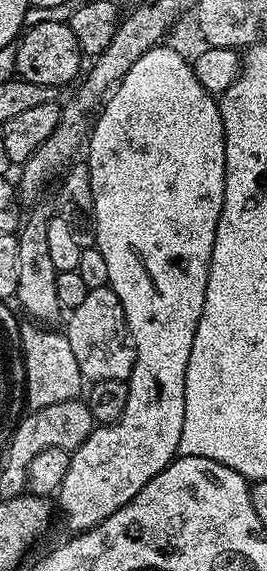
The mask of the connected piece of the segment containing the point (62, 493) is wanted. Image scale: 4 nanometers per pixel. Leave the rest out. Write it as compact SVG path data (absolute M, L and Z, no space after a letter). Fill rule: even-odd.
M158 45L143 53L131 69L121 78L120 83L113 88L108 99L105 100L94 124L93 130L87 136L87 162L91 173L91 193L93 194L93 209L91 223L95 228L95 245L107 264L108 286L119 297L123 305L125 320L129 326L129 338L133 340L133 348L137 356L133 371L127 380L129 392L127 405L123 413L114 423L94 426L93 432L79 445L77 450L69 456L67 477L63 477L61 490L56 492L55 499L59 504L59 511L65 514L65 523L70 527L70 532L80 533L90 531L97 527L111 513L115 513L127 501L151 481L164 469L168 463L173 462L179 449L179 433L183 433L183 413L185 412L185 378L187 377L187 361L191 357L191 345L195 341L195 329L199 325L199 317L203 313L203 301L207 297L207 277L211 265L211 253L215 245L215 233L219 225L219 217L223 209L223 193L225 192L225 130L218 100L210 95L207 89L197 79L193 72L192 62L184 59L173 47Z

